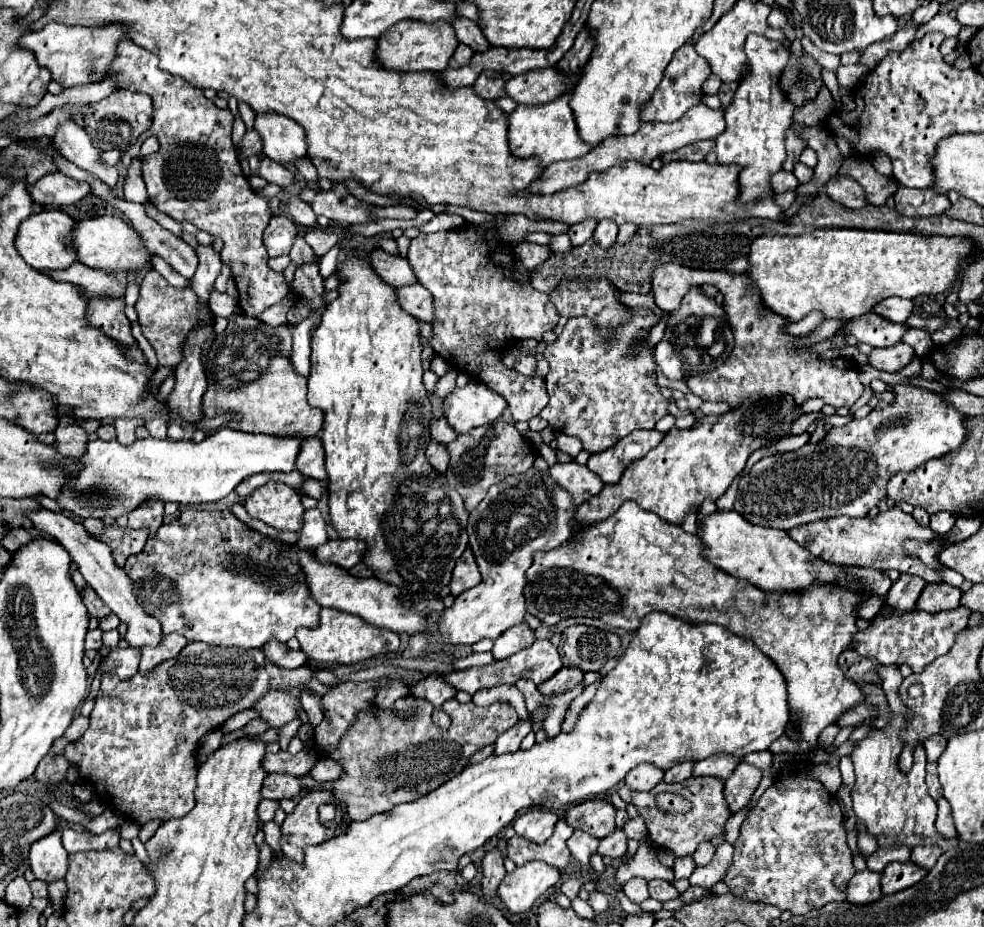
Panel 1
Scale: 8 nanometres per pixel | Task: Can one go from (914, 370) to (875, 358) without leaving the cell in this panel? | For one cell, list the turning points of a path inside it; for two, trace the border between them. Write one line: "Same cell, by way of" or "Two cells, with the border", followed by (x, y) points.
Two cells, with the border (899, 373), (899, 371), (901, 371), (906, 365), (908, 365), (916, 355)

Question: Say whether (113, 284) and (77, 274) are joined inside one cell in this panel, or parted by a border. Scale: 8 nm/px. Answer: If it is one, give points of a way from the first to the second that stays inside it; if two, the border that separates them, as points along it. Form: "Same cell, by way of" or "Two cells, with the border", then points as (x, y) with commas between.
Same cell, by way of (93, 279)

